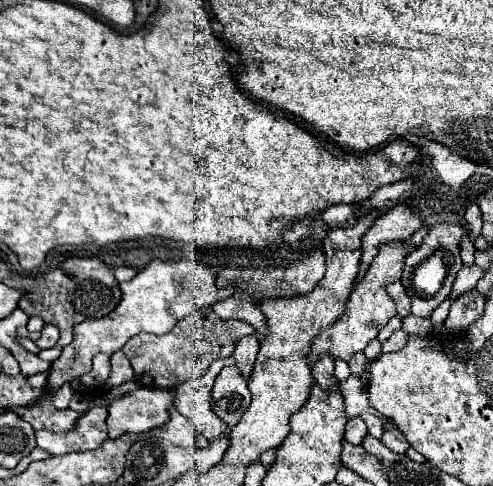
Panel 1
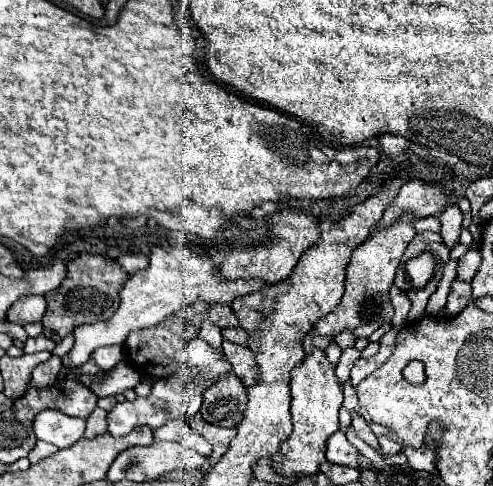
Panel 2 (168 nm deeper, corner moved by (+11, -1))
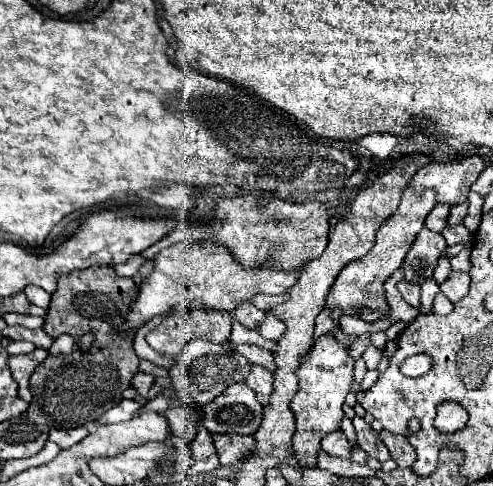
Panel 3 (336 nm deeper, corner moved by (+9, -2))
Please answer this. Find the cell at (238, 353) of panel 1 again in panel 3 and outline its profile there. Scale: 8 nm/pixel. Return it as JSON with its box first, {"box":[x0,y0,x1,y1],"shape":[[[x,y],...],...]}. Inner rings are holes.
{"box":[244,364,272,406],"shape":[[[252,364],[250,366],[250,372],[244,380],[254,392],[256,392],[256,398],[262,406],[266,406],[268,398],[270,398],[270,392],[272,392],[272,372],[268,372],[266,368],[262,366],[256,366]]]}

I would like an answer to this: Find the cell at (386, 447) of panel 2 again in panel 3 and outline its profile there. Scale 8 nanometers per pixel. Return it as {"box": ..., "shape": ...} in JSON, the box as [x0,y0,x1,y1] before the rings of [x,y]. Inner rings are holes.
{"box":[380,430,416,468],"shape":[[[382,430],[380,432],[380,438],[386,444],[386,448],[390,450],[392,460],[396,460],[400,468],[412,468],[412,464],[416,462],[416,450],[408,442],[406,436],[394,436],[394,434]]]}

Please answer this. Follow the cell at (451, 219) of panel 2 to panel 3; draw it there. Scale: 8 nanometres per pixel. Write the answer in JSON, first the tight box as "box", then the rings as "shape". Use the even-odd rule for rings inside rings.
{"box":[448,202,468,226],"shape":[[[464,202],[464,204],[458,204],[458,206],[452,206],[452,208],[450,208],[450,216],[448,216],[448,226],[460,224],[460,222],[464,220],[466,212],[468,212],[468,204],[466,204],[466,202]]]}

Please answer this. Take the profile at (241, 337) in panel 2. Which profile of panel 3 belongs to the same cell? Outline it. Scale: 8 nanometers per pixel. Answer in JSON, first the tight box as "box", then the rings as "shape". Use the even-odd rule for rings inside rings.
{"box":[232,344,276,370],"shape":[[[232,344],[232,348],[242,354],[248,362],[252,364],[260,364],[264,366],[266,370],[276,370],[274,366],[274,358],[272,358],[272,352],[262,348],[262,346],[254,346],[254,344]]]}

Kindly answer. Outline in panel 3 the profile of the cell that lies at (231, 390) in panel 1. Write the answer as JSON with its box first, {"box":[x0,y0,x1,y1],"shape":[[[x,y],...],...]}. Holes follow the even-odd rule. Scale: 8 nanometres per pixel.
{"box":[202,382,262,434],"shape":[[[244,382],[228,386],[202,410],[202,424],[212,434],[252,434],[262,420],[262,404]]]}

